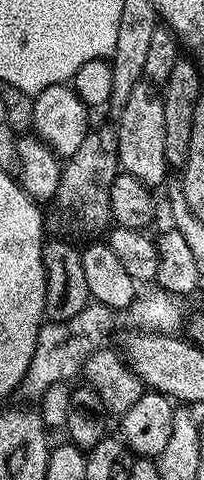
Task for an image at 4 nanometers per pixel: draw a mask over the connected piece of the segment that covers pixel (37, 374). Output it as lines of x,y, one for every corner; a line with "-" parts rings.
91,302
83,310
79,310
79,314
75,314
75,318
67,318
66,320
49,320
42,323
39,330
39,338
35,342
35,354
29,363
27,374
21,380
19,389
20,395
25,395
26,401
36,401
47,390
47,386
59,384
62,382
73,382
73,379
82,375
87,358
91,358
91,354
98,352
100,348
106,347
109,335
113,332
113,316
114,313
107,306

